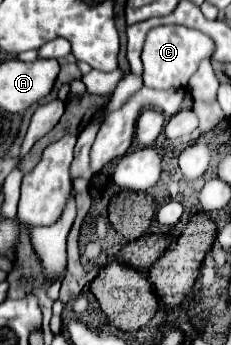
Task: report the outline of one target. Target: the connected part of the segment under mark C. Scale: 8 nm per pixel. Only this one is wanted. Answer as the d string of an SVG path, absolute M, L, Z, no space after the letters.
M157 26L147 32L143 54L141 54L143 84L147 88L155 88L155 90L187 88L187 82L193 76L193 72L197 70L199 62L203 58L211 58L213 50L215 50L213 42L201 32L195 32L185 26Z

